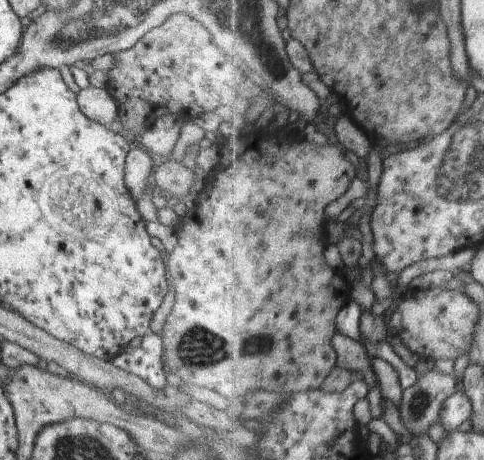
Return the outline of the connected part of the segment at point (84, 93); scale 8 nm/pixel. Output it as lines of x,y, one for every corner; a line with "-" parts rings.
88,87
76,94
80,111
92,121
104,126
110,126
118,118
118,105
112,99
109,89

